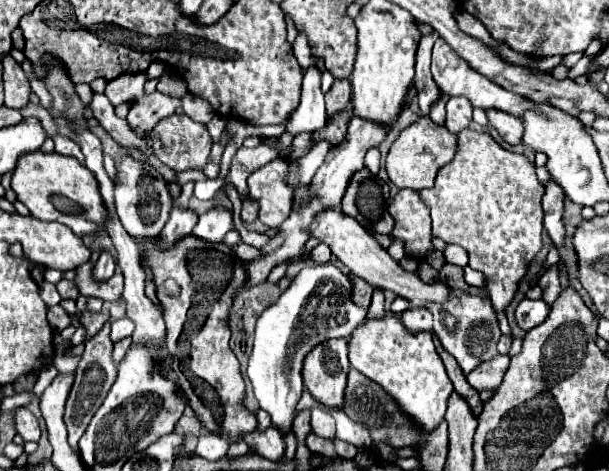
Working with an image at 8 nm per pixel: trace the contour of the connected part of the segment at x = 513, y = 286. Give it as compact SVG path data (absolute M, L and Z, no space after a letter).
M462 130L458 142L456 158L438 170L436 184L428 190L420 190L422 200L432 210L432 230L436 238L442 238L448 244L458 244L470 254L470 268L480 270L486 276L486 288L490 292L490 300L494 310L502 312L518 290L520 278L526 274L530 260L542 248L542 218L544 210L540 200L544 196L544 186L536 180L534 166L528 162L526 156L512 154L504 150L488 132L476 130Z

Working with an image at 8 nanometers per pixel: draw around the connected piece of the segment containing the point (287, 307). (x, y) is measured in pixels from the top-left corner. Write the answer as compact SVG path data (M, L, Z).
M332 262L306 266L292 280L288 290L276 304L266 308L256 322L254 350L248 362L248 378L254 386L254 396L262 410L270 414L270 426L282 436L292 432L296 404L302 396L302 362L306 354L330 338L346 338L354 326L362 324L368 310L358 308L350 300L352 284Z

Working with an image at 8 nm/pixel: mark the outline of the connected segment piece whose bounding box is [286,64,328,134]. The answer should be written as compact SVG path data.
M314 64L304 74L302 100L300 100L300 106L294 112L294 116L286 128L288 132L292 132L292 134L314 132L314 130L326 126L328 114L324 108L324 94L320 90L320 76L322 74L318 72L318 68Z

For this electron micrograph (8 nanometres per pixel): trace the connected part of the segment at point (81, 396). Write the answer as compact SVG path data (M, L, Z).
M106 324L104 330L100 330L100 334L96 334L90 342L86 342L86 350L84 350L78 370L76 370L74 386L72 386L68 400L66 400L64 422L68 426L68 442L74 450L78 450L80 436L84 434L86 426L90 424L90 418L96 414L98 406L102 404L102 398L106 398L110 386L116 380L116 366L112 362L112 340L108 334L110 334L110 324Z

